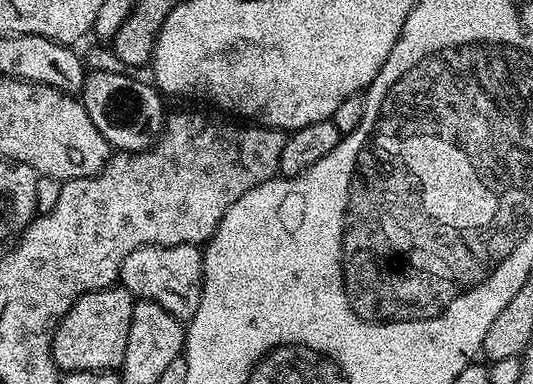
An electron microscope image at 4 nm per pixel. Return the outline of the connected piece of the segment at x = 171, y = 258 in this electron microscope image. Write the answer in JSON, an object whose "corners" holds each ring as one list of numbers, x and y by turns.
{"corners":[[146,244,127,255,119,271,119,280,132,296,157,302,169,310,169,314,187,322,197,310,203,289,203,254,194,244,174,244,164,248,160,244]]}

